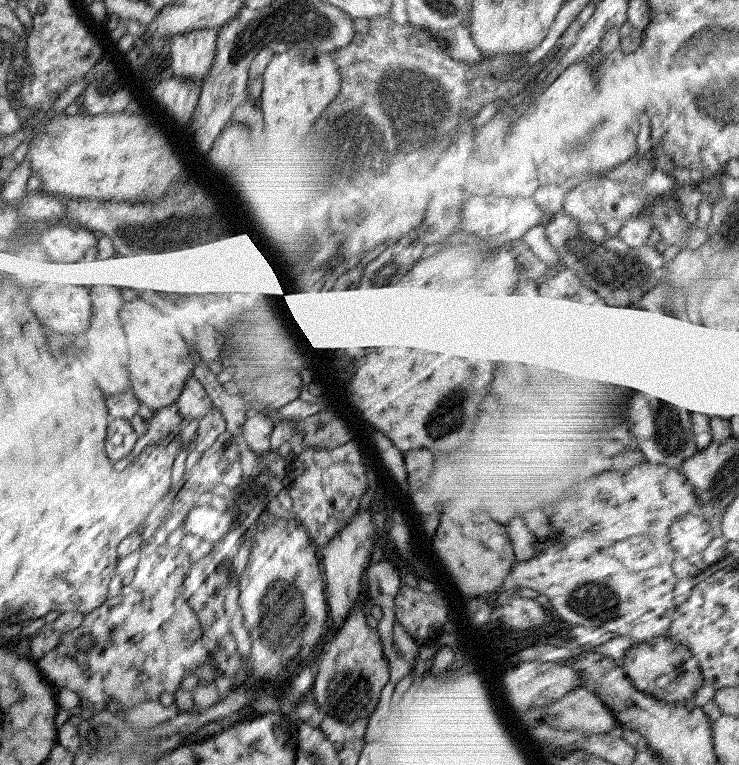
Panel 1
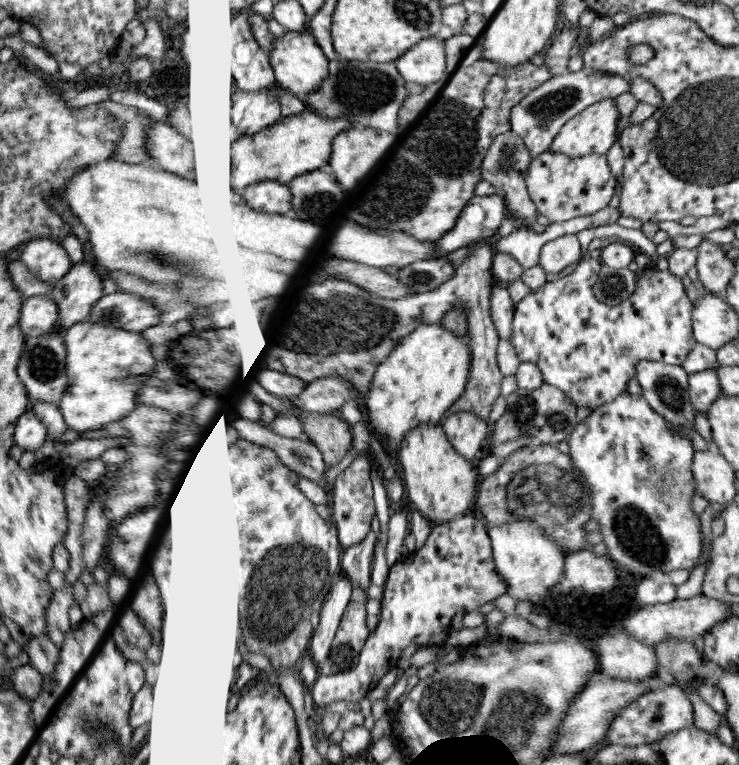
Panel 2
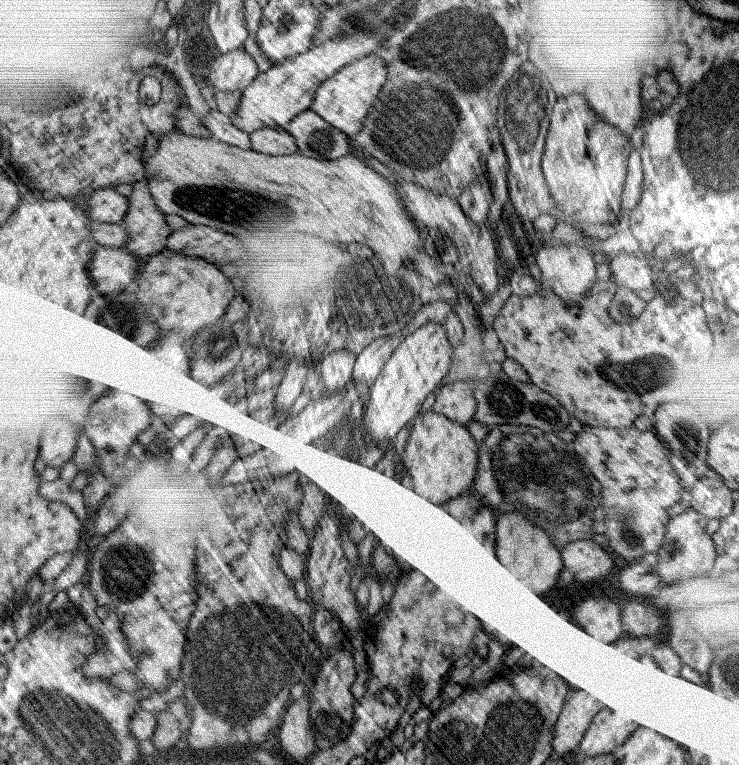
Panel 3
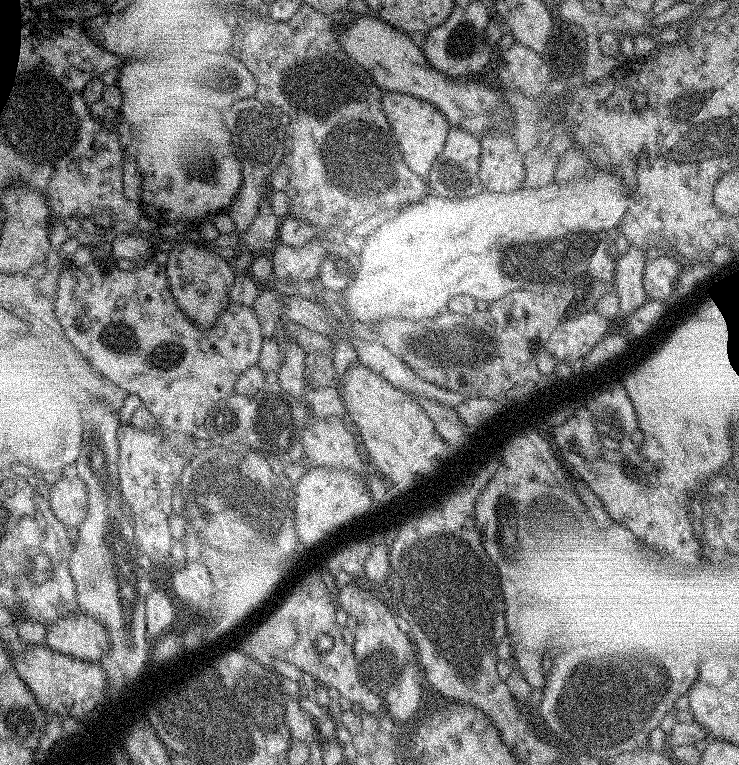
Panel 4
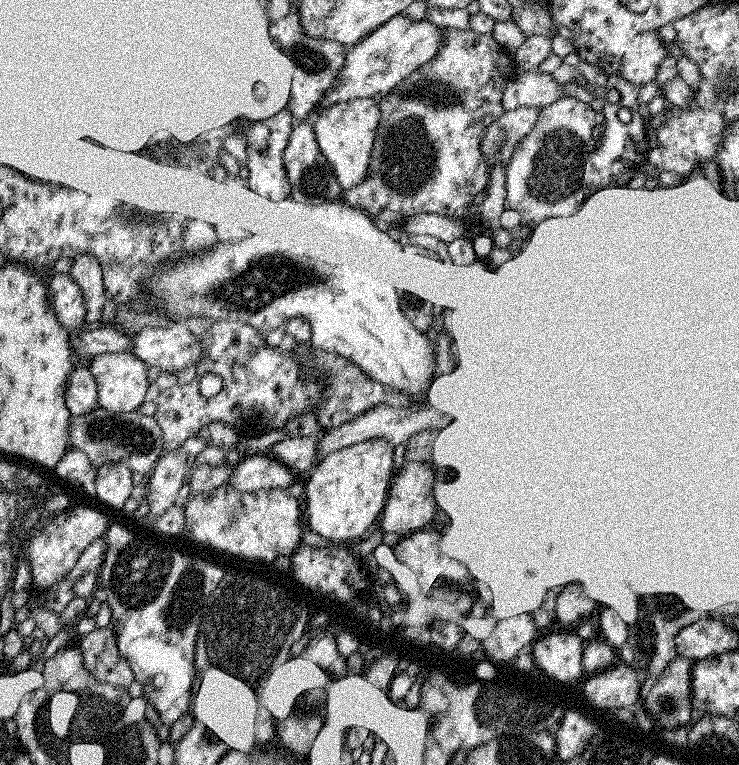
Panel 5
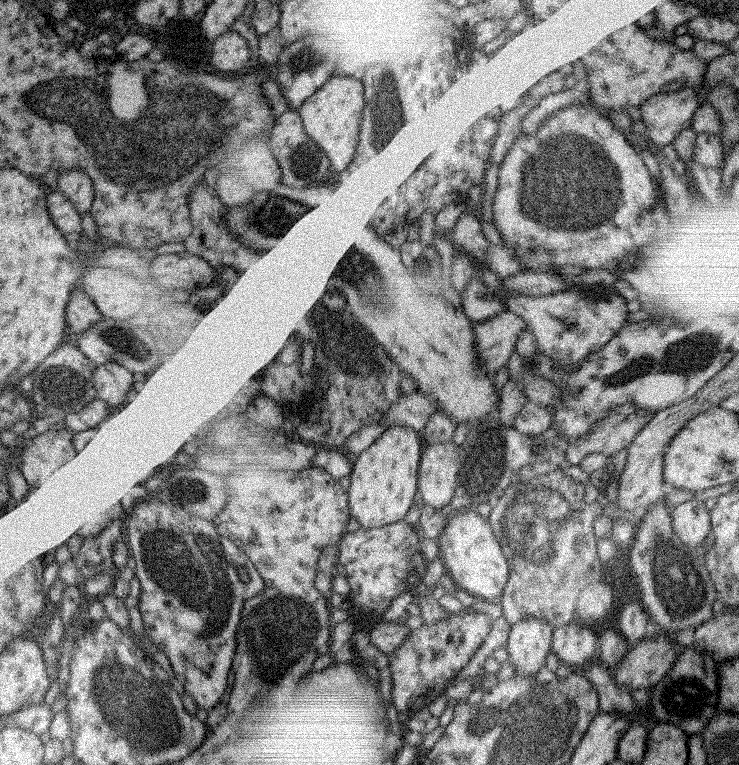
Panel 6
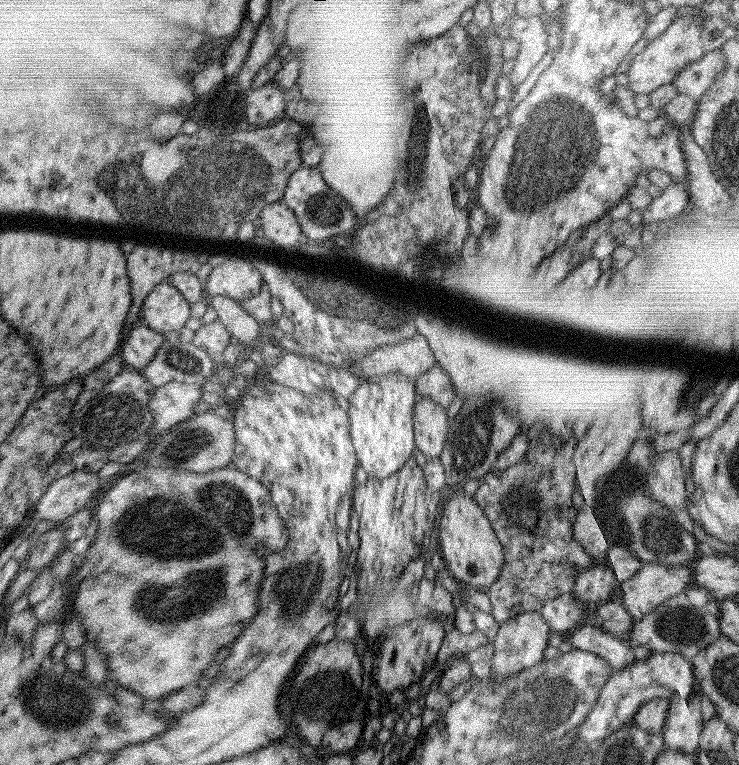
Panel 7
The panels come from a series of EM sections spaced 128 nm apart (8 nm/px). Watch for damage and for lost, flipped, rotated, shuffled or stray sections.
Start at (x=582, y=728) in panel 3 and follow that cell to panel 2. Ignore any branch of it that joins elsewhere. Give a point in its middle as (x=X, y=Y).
(x=584, y=734)

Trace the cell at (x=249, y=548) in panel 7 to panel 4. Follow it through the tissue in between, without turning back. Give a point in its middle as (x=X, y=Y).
(x=534, y=528)

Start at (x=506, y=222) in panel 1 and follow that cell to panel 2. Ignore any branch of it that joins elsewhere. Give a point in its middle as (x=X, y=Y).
(x=525, y=244)

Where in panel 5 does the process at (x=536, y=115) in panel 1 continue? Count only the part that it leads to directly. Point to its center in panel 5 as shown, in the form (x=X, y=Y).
(x=642, y=53)

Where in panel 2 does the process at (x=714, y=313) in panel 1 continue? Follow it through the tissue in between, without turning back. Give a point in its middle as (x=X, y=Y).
(x=716, y=321)

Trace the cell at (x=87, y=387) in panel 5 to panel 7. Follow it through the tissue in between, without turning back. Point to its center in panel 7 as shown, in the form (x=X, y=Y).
(x=141, y=344)

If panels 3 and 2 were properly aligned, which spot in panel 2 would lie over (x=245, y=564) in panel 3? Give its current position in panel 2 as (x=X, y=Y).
(x=284, y=503)

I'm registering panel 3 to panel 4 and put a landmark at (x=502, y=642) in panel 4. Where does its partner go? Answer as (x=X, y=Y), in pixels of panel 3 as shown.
(x=185, y=697)

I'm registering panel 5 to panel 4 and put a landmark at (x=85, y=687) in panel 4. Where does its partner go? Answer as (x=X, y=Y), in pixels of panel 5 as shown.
(x=694, y=681)

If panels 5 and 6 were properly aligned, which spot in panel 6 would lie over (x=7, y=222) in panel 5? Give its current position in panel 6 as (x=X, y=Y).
(x=0, y=151)

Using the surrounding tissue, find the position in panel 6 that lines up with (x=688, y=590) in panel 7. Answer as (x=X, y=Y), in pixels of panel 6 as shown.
(x=702, y=653)

